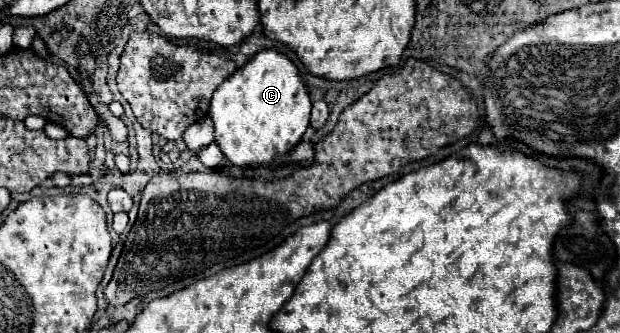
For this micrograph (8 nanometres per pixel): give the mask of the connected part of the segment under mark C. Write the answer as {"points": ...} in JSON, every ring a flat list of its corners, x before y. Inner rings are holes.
{"points":[[270,47,256,53,244,67,236,69,228,79,224,79,218,85,218,89,210,99,208,115,214,121,216,143,220,145,224,155,234,165,244,167,252,163,268,163,274,157,292,151,308,127,310,107,312,107,312,101,306,91,306,83,302,81,300,69,294,65,294,61,286,53,278,51,276,47]]}

